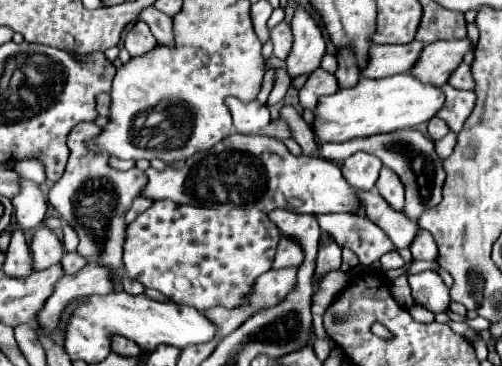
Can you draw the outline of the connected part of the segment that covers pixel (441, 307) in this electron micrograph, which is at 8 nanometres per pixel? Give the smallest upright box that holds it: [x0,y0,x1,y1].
[408,271,450,313]

